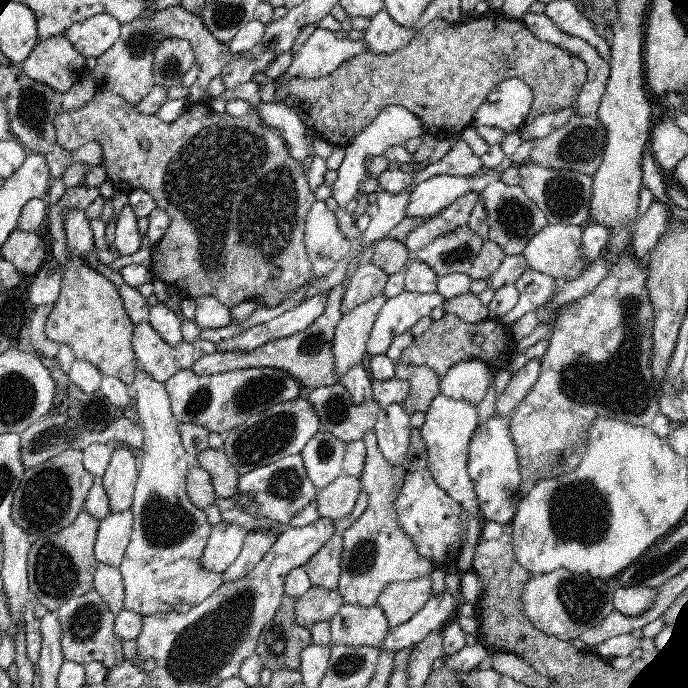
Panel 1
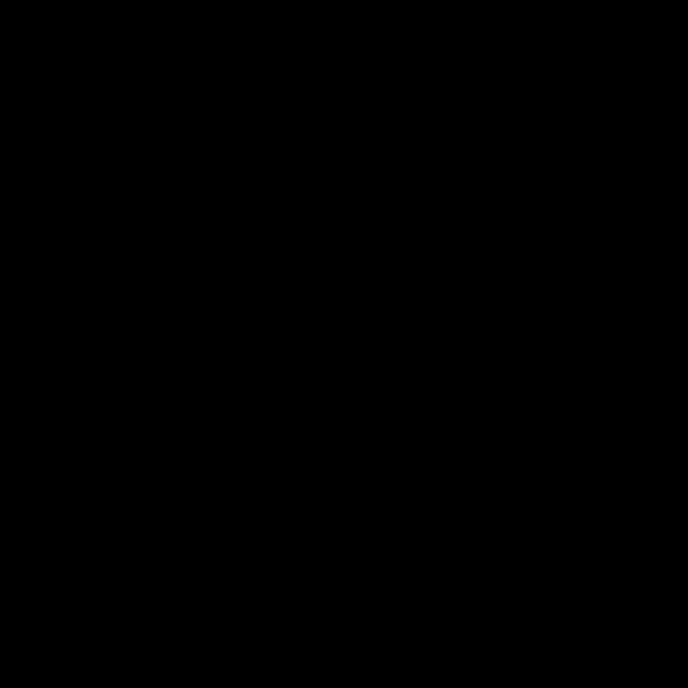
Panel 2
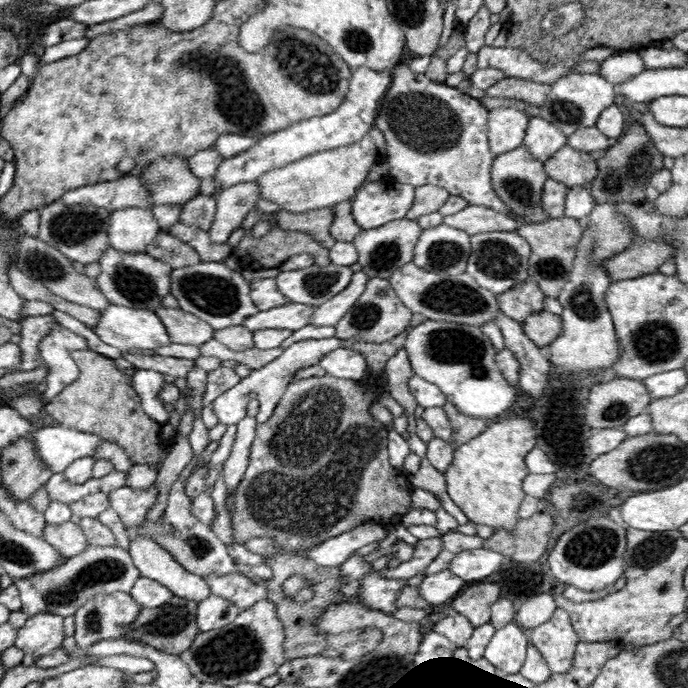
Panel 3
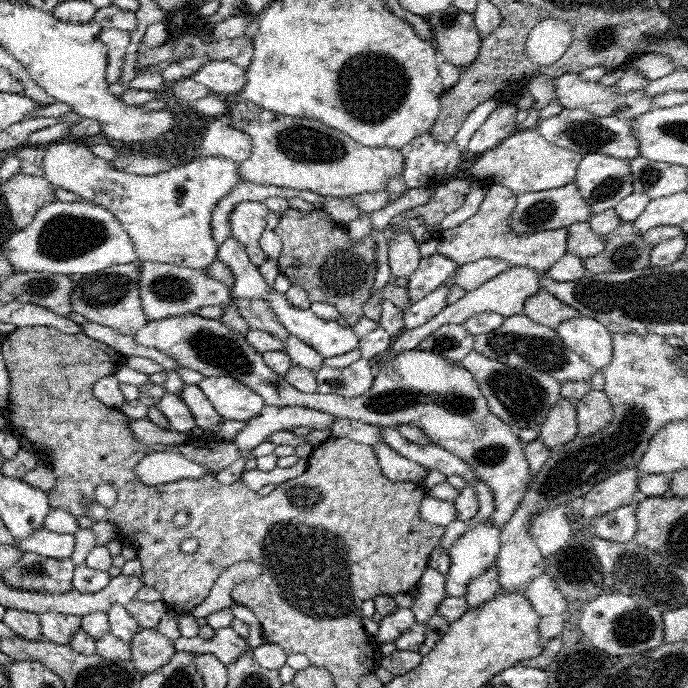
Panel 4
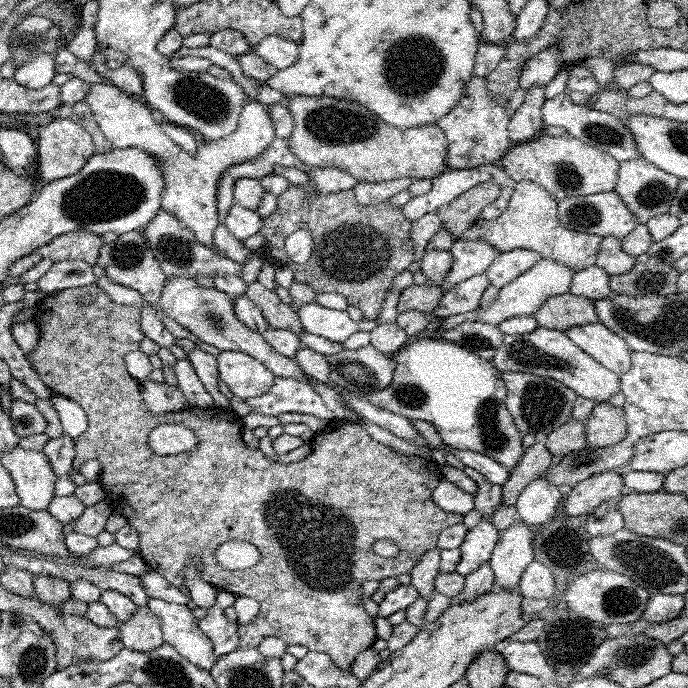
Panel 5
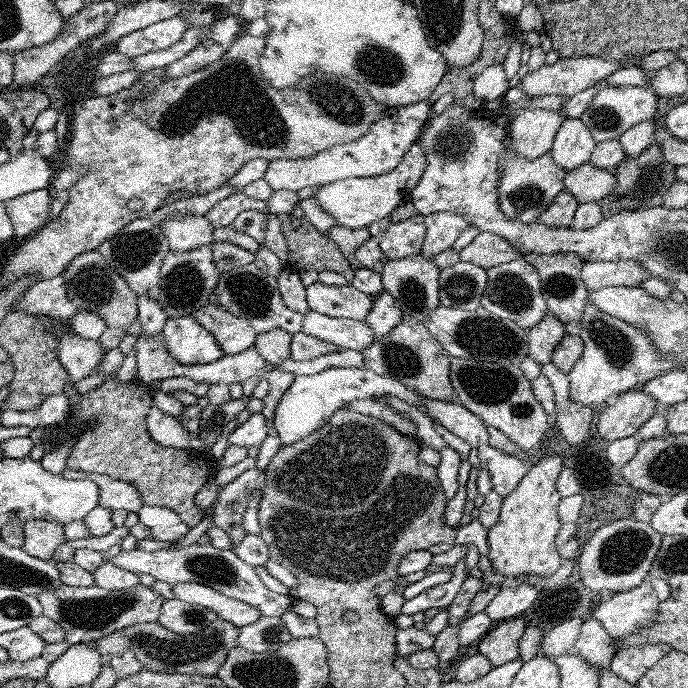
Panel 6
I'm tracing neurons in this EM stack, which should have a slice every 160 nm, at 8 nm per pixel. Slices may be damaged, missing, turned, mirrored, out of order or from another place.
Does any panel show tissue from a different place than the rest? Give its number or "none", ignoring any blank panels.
none

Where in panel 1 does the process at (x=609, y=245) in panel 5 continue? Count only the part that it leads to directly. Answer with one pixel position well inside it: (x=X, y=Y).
(x=317, y=605)

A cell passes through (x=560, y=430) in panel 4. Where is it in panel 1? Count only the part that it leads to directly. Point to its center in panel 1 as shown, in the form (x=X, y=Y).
(x=224, y=478)

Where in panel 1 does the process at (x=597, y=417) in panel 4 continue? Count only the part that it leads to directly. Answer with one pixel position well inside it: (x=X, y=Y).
(x=198, y=487)

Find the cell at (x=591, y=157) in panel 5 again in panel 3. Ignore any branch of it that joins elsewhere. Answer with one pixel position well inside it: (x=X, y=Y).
(x=506, y=126)

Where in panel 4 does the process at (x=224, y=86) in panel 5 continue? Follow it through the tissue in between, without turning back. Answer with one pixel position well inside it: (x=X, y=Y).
(x=68, y=60)

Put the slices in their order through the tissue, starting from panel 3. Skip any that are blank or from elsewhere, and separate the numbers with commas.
3, 6, 1, 4, 5

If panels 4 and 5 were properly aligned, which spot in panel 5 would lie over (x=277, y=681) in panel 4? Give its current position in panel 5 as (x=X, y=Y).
(x=273, y=665)

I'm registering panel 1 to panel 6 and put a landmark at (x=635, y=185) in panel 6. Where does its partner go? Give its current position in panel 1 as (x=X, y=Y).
(x=285, y=646)

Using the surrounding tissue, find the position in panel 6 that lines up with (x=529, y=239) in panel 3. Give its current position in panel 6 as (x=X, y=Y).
(x=541, y=259)

